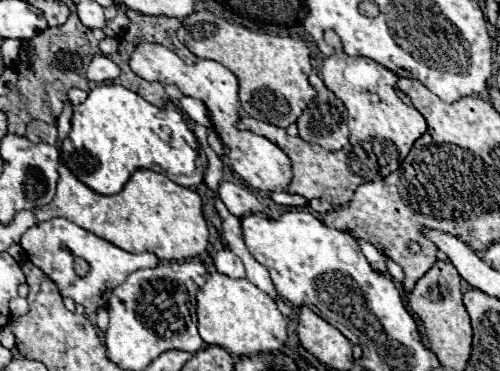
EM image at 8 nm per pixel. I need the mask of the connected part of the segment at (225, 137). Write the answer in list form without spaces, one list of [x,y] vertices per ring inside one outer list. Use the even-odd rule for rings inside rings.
[[[140,44],[130,58],[130,68],[144,80],[174,84],[180,88],[184,96],[192,96],[202,100],[208,108],[212,128],[224,144],[224,152],[230,160],[232,170],[254,190],[262,192],[282,192],[290,186],[292,180],[292,164],[290,158],[270,140],[250,132],[240,130],[236,124],[240,120],[240,98],[238,98],[238,78],[220,62],[214,60],[198,60],[196,64],[184,64],[172,50],[160,44]]]

